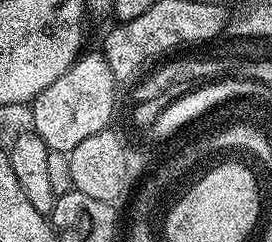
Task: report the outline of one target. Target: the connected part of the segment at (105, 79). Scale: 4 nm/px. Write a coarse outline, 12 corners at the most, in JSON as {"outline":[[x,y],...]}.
{"outline":[[84,53],[30,103],[34,134],[67,154],[112,125],[115,77]]}

